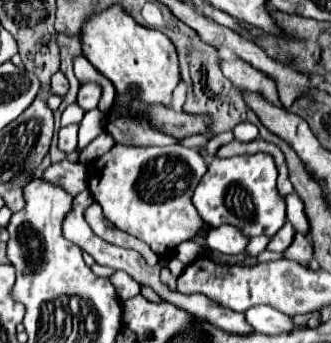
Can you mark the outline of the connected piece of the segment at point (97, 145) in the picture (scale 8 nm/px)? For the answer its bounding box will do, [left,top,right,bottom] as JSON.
[79,132,115,164]

